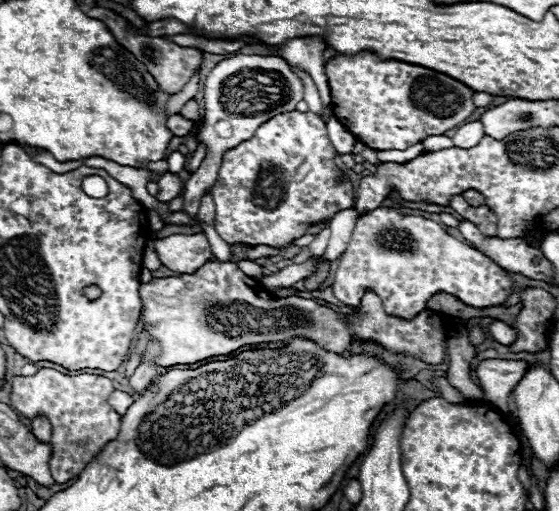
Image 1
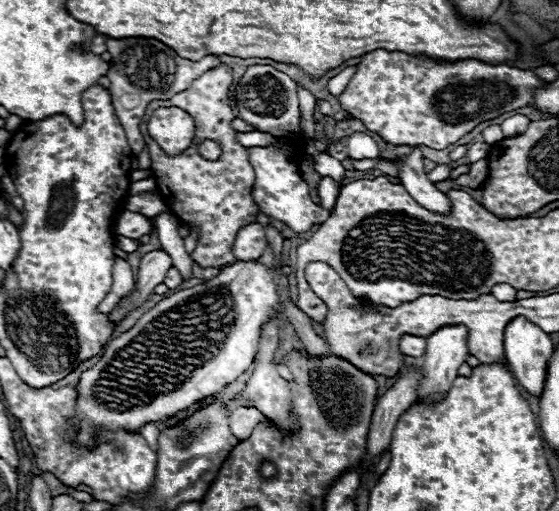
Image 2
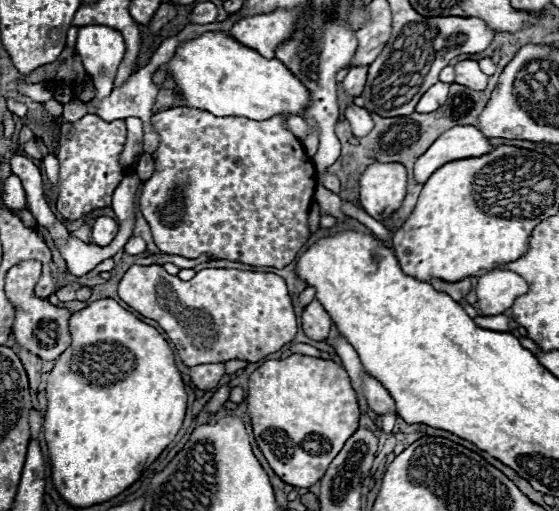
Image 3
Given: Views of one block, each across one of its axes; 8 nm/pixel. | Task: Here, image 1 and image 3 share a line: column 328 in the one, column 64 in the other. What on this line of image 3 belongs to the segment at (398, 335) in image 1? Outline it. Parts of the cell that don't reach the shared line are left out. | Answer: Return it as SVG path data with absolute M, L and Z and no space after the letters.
M28 260L28 262L18 264L16 268L12 268L6 274L6 296L16 308L12 336L20 348L26 348L28 352L40 356L42 360L56 360L72 342L70 330L68 330L70 312L66 308L58 308L34 294L34 286L40 278L40 272L42 272L42 264L36 260Z

